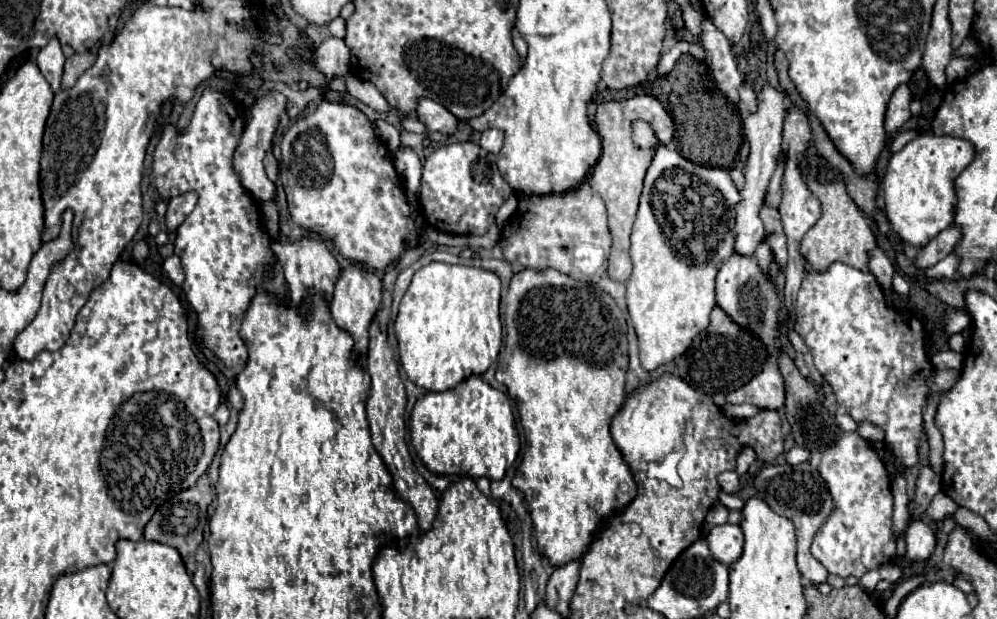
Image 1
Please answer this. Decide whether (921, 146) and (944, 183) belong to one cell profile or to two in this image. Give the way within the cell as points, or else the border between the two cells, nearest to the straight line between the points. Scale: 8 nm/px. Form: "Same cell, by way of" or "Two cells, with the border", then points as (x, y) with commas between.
Same cell, by way of (939, 149)

